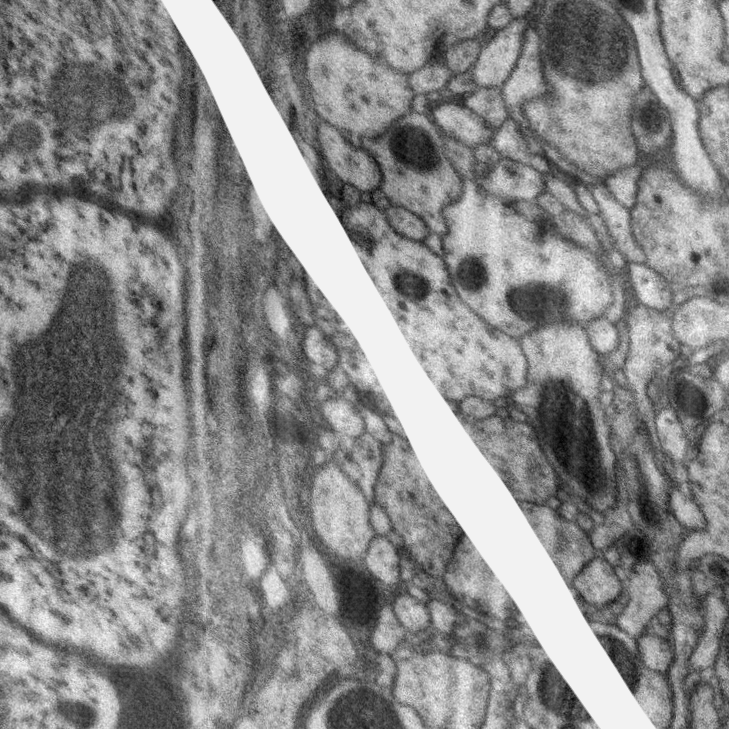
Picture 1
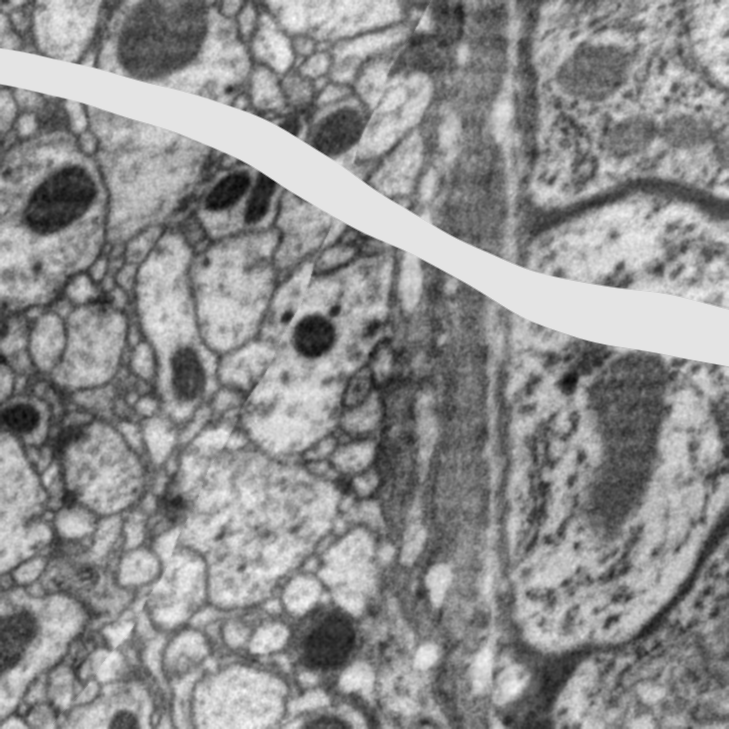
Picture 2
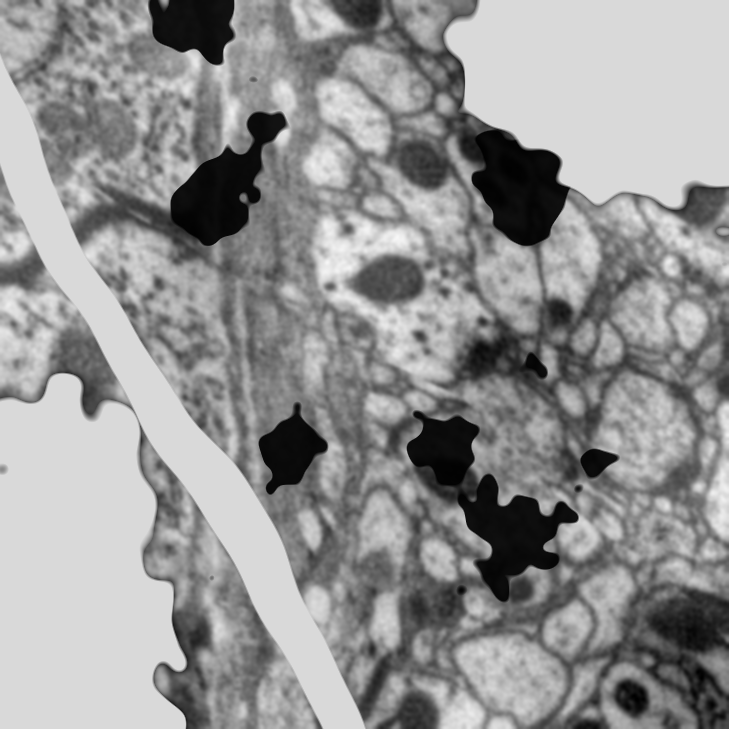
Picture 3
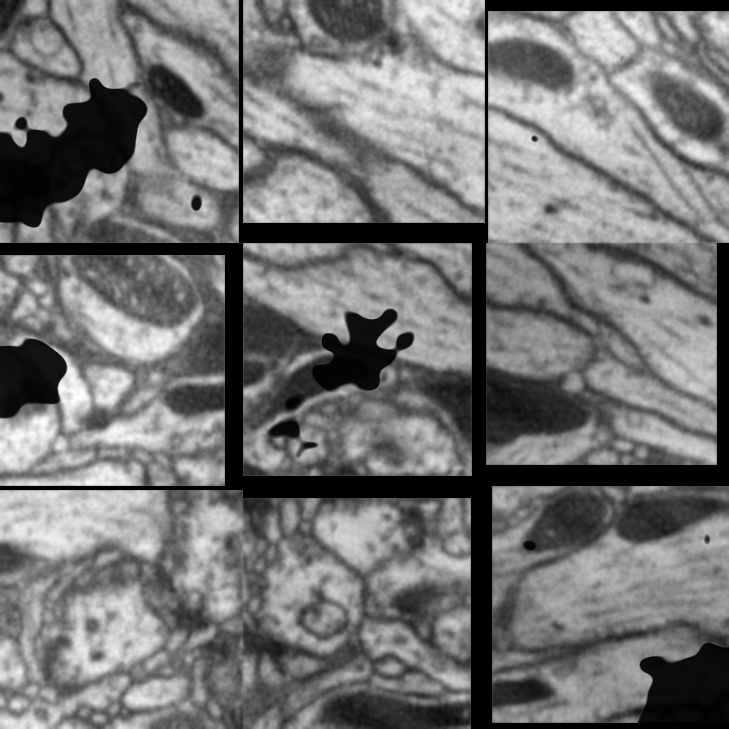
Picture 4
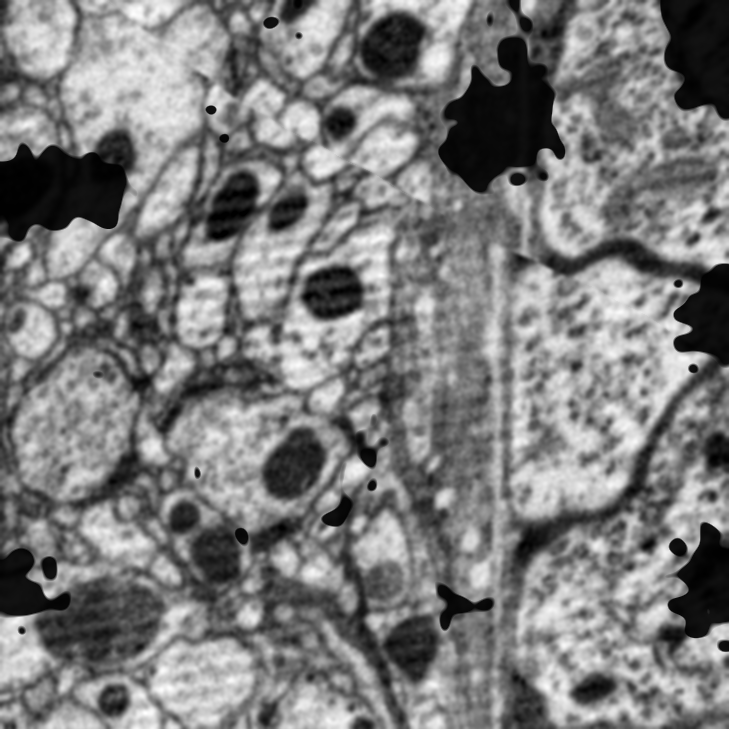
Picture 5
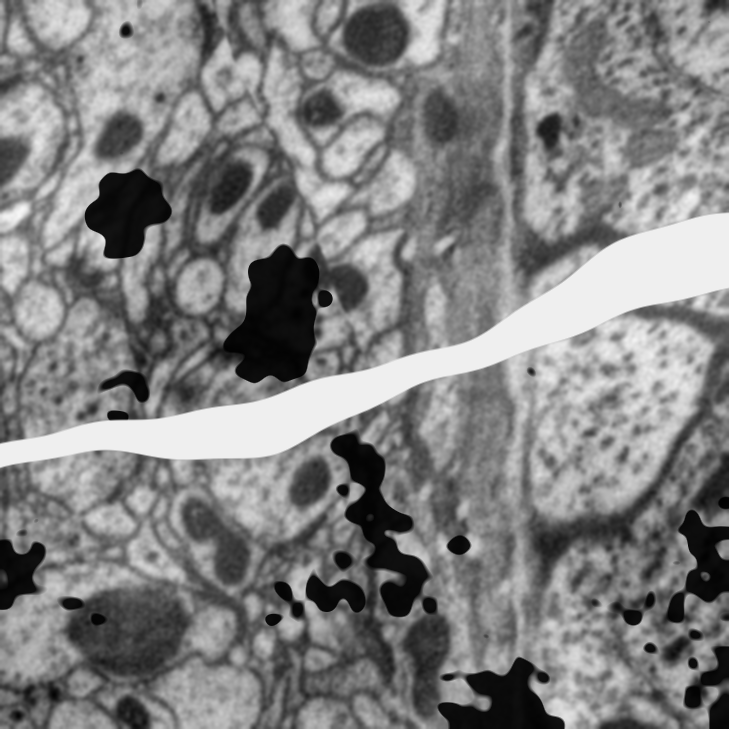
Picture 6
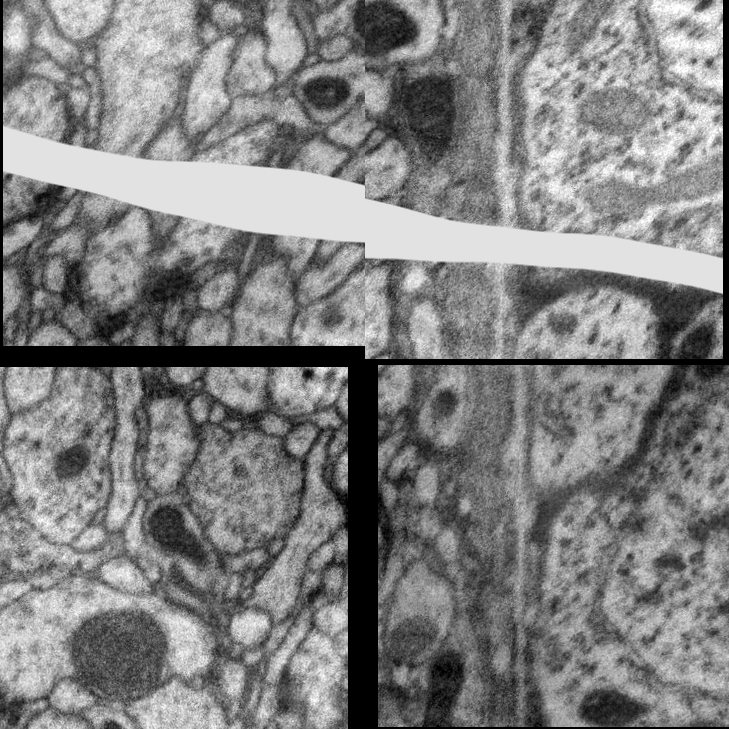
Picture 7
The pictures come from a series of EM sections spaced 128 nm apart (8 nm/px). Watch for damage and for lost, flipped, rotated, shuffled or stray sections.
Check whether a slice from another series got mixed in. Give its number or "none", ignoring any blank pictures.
4

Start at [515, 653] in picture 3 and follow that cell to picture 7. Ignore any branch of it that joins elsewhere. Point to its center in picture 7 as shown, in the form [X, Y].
[185, 728]

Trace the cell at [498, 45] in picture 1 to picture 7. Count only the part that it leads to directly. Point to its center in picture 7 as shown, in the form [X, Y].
[248, 76]

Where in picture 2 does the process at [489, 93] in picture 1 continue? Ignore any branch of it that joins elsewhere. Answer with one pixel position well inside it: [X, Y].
[265, 96]

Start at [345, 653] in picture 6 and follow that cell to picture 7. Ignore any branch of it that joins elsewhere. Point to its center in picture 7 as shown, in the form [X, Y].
[320, 512]

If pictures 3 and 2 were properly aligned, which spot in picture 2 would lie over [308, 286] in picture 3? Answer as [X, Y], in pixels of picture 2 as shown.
[402, 336]

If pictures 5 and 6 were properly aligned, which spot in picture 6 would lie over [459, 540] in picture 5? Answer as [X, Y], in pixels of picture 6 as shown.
[479, 566]

